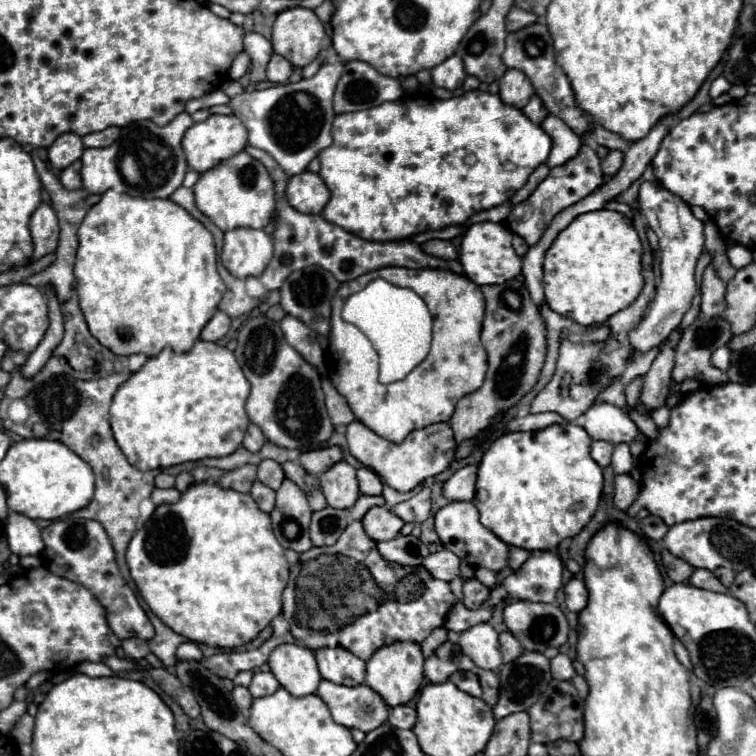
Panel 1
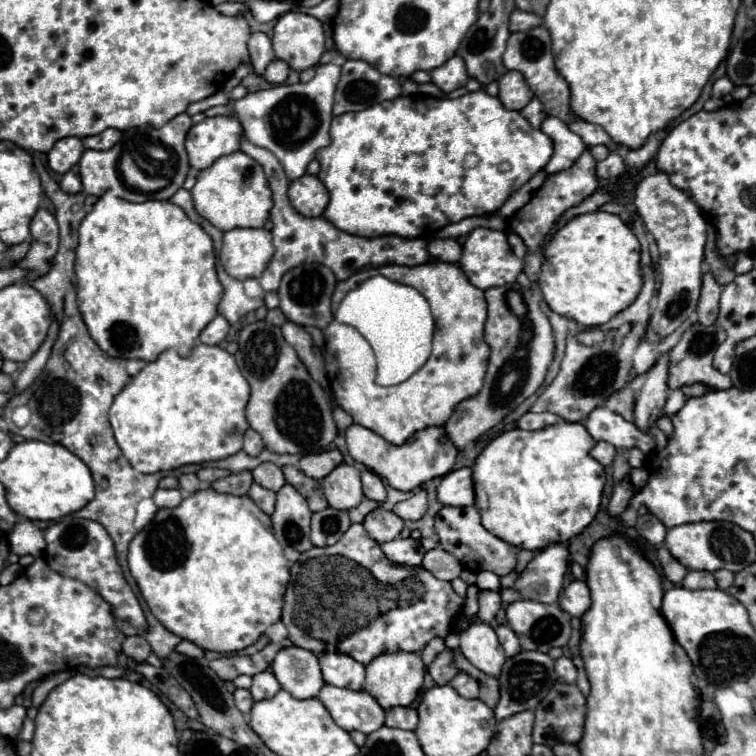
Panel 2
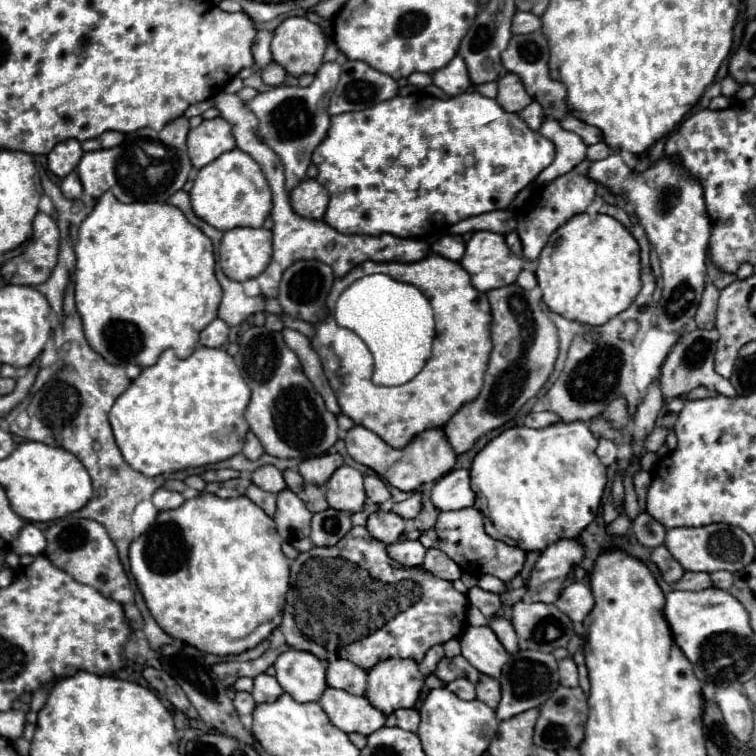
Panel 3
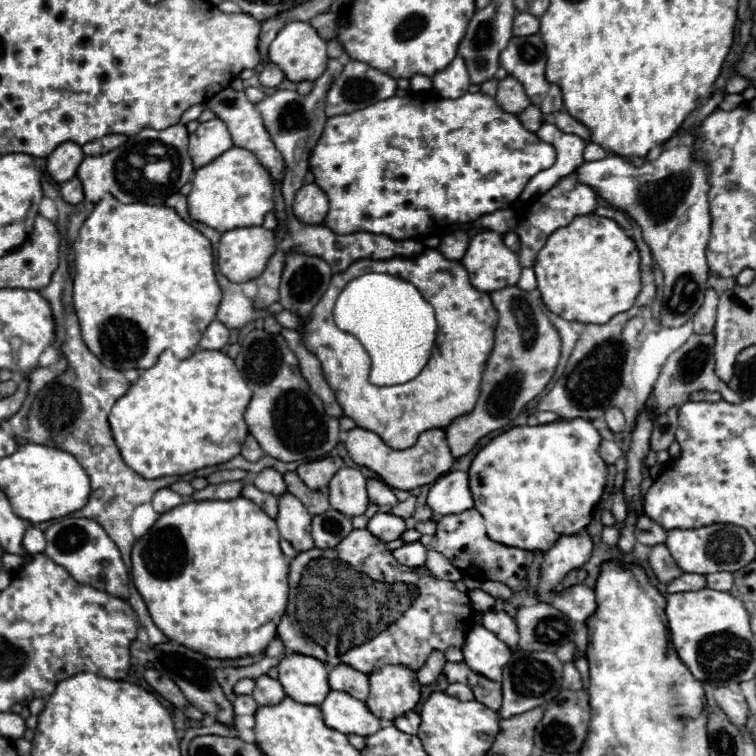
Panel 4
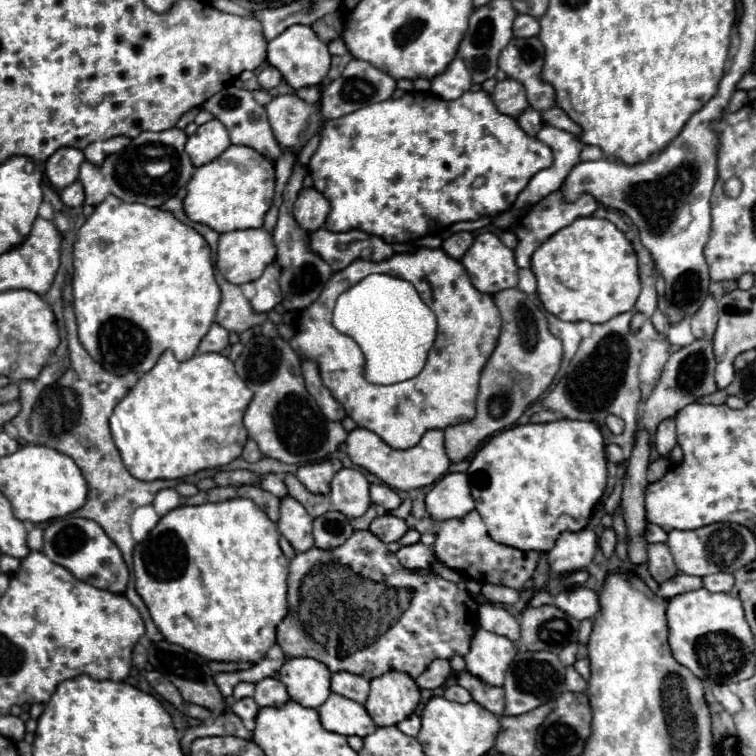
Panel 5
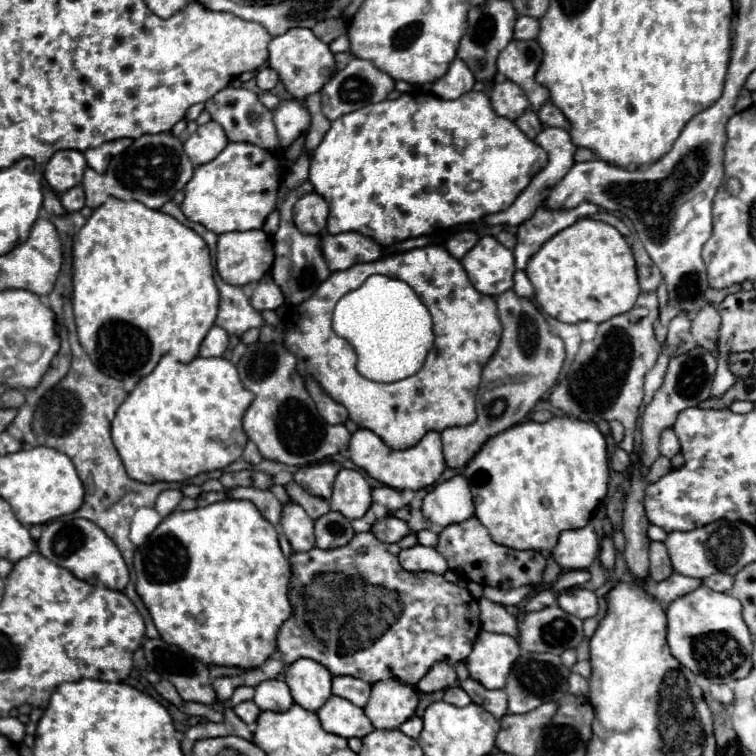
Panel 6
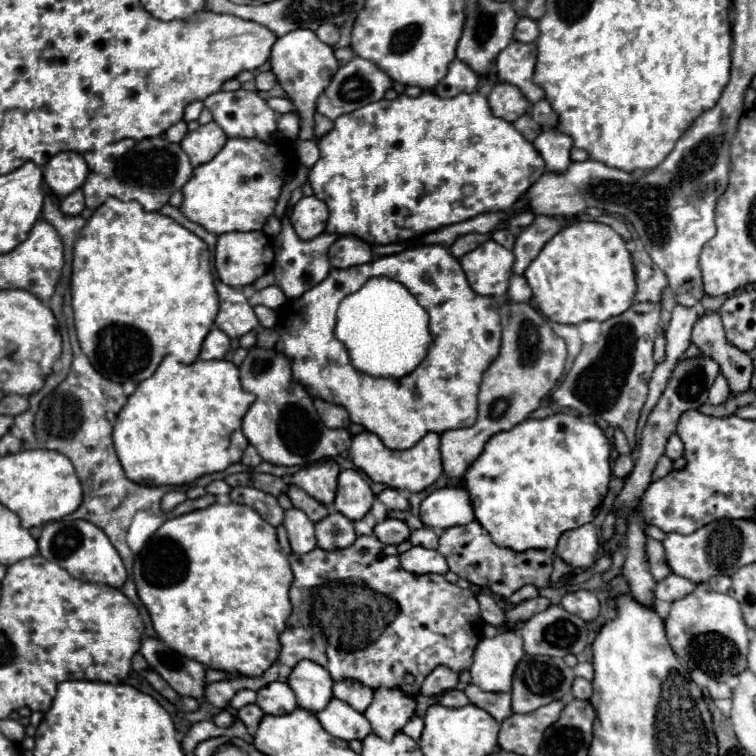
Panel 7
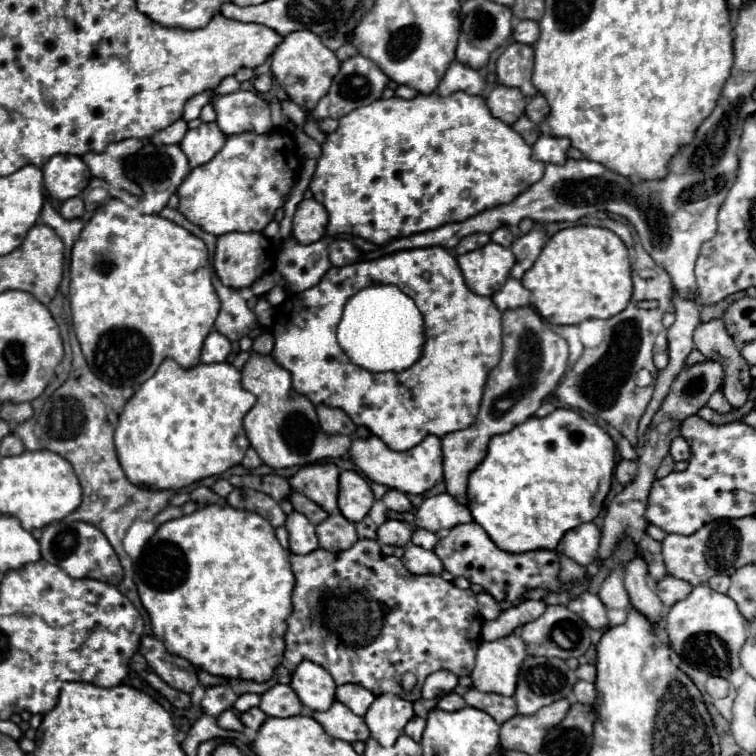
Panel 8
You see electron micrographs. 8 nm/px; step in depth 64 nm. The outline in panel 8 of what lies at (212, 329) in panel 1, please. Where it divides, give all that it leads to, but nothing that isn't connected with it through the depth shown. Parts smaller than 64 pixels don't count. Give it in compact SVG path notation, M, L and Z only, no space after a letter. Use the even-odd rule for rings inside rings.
M210 332L208 338L204 340L202 348L202 362L204 364L214 364L214 362L224 362L230 354L230 342L224 338L220 332Z

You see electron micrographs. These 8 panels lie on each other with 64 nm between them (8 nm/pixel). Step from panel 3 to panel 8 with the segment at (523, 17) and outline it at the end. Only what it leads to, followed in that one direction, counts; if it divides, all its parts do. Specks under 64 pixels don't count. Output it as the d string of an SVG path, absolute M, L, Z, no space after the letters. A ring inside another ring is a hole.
M520 20L514 28L514 40L520 44L534 44L538 34L540 34L538 24L532 20Z

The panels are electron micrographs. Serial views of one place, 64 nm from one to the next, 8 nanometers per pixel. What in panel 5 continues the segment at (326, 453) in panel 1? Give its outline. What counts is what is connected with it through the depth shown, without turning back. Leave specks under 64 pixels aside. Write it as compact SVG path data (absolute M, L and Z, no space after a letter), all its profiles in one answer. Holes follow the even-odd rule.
M324 460L300 466L296 476L312 494L330 494L330 482L340 468L340 460Z

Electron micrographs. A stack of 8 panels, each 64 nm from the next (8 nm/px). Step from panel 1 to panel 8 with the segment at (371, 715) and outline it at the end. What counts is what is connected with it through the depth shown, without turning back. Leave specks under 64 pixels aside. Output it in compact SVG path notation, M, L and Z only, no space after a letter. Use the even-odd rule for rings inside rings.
M334 702L330 706L330 710L312 712L312 718L332 738L338 738L338 740L344 740L344 742L350 742L350 744L356 742L356 740L366 742L370 738L370 732L368 732L364 718L352 714L352 710L348 710L342 702Z

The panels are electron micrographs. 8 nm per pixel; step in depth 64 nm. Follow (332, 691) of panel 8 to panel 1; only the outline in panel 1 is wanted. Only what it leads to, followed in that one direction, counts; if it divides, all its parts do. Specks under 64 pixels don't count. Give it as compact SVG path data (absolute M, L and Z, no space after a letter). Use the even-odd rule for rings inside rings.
M282 644L272 652L268 666L282 688L292 696L308 696L318 690L322 680L314 652L298 644Z

